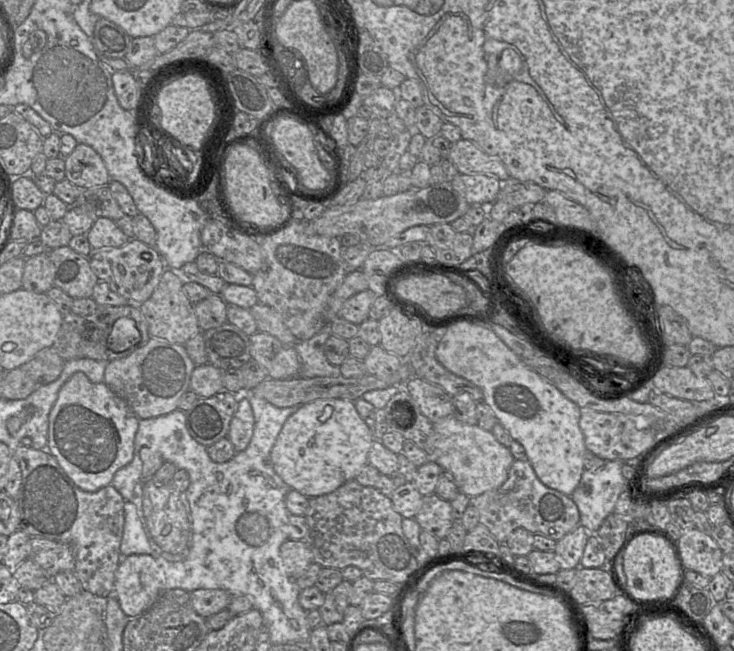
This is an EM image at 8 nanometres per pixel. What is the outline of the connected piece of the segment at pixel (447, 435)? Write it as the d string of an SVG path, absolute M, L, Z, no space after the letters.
M450 415L433 422L433 451L430 460L453 475L460 493L476 497L499 488L507 480L515 459L510 449L502 445L491 431L463 423Z

